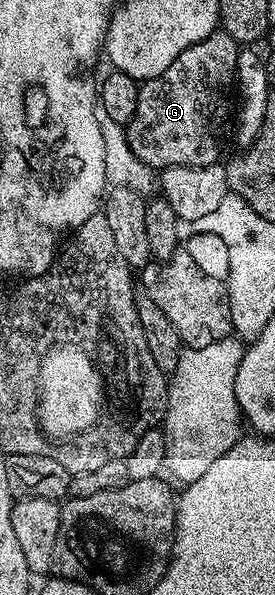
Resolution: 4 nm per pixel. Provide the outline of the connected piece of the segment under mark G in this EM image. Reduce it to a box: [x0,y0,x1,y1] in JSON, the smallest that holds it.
[125,30,238,170]

